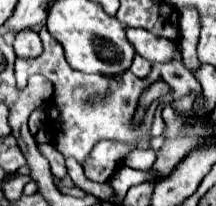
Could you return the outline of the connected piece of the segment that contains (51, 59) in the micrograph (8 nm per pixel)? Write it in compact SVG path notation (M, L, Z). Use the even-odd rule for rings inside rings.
M46 27L40 29L40 37L44 43L44 53L36 59L18 59L16 61L16 79L20 85L26 85L26 79L30 75L40 73L44 77L50 77L50 81L54 83L54 101L58 103L58 107L62 111L62 127L60 127L58 135L52 135L52 145L64 157L74 157L80 163L84 163L84 159L88 157L92 147L102 139L132 143L138 149L148 149L148 143L150 143L148 133L152 127L152 117L150 117L152 107L146 111L146 115L142 119L142 131L146 131L146 133L132 129L132 121L134 121L134 115L138 109L138 99L140 99L142 91L148 89L148 85L152 85L156 81L166 81L170 85L170 89L174 91L174 97L182 97L190 91L200 91L198 81L190 75L190 71L184 67L184 63L180 59L170 61L170 63L154 63L152 73L146 79L138 79L130 71L124 71L116 77L84 75L80 71L70 69L68 61L64 59L62 45L48 33Z

